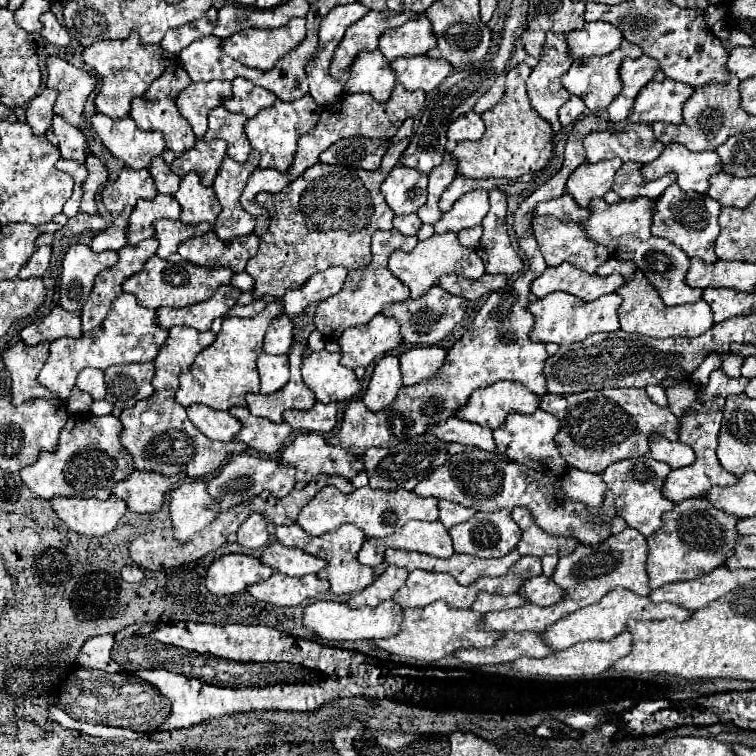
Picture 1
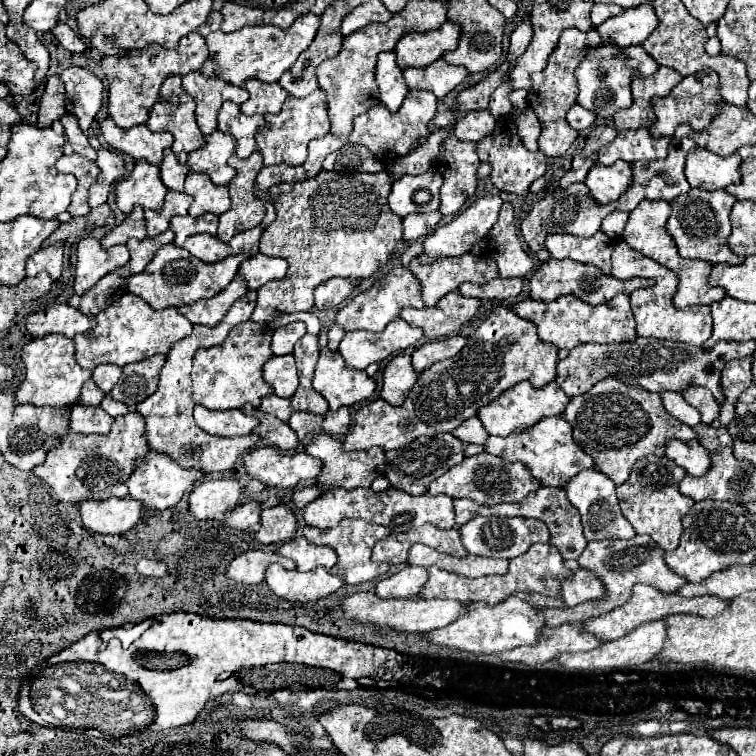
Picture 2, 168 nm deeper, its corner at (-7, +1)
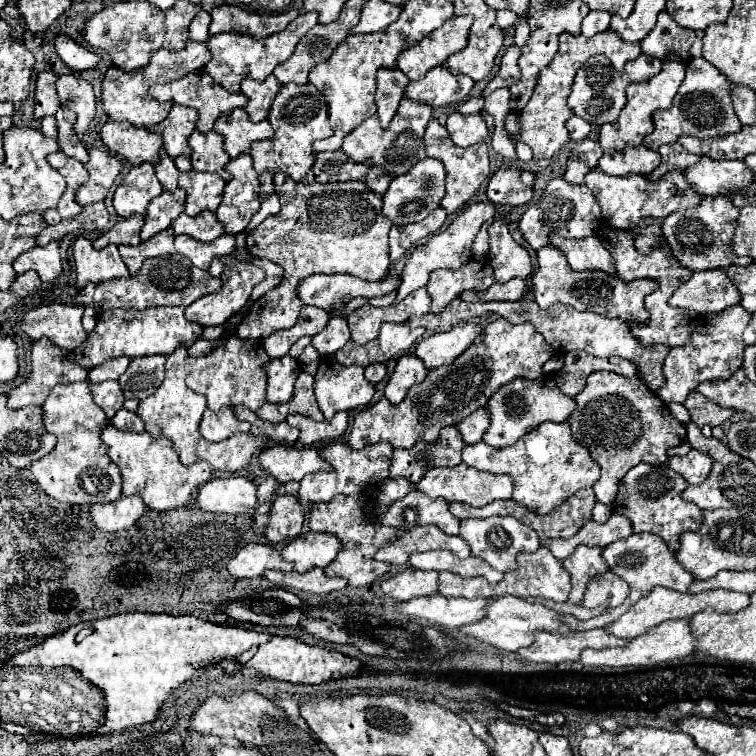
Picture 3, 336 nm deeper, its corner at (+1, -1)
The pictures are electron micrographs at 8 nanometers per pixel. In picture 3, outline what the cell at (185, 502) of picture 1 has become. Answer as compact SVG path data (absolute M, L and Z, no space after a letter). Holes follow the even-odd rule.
M244 476L212 478L200 488L196 506L216 514L252 514L256 506L256 486Z

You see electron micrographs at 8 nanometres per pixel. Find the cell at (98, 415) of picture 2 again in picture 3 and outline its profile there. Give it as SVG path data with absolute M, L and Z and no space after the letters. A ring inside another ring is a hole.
M106 424L102 428L102 442L108 444L108 454L124 478L122 494L140 496L144 504L156 512L174 510L188 504L192 492L196 492L212 476L212 468L206 462L192 464L188 468L182 466L178 454L172 450L172 442L166 438L152 438L148 432L122 432L112 424Z

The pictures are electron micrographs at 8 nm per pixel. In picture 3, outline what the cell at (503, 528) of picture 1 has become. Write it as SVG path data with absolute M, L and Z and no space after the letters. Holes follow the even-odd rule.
M492 516L492 518L470 518L460 522L460 538L470 544L472 556L486 560L500 572L508 572L516 568L518 552L536 552L540 548L540 540L534 528L528 528L520 520L512 516Z

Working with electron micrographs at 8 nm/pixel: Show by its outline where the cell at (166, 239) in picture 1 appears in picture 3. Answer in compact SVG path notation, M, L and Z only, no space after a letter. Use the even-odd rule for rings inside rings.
M200 212L198 216L186 216L180 214L174 222L172 222L172 230L174 234L188 234L200 242L212 242L214 238L222 236L222 224L216 220L214 212Z

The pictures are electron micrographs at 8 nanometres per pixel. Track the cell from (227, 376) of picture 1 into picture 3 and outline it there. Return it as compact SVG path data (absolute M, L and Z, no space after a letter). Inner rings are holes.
M234 332L214 344L206 356L186 356L186 386L196 394L202 394L212 412L222 406L246 406L258 410L266 402L266 372L264 364L270 356L264 352L260 340L240 340Z

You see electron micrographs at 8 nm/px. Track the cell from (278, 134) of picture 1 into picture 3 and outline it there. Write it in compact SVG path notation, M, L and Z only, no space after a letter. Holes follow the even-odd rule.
M284 84L270 108L268 116L272 128L274 128L274 138L270 140L260 140L252 144L250 156L254 160L254 170L256 172L284 172L292 176L294 180L302 180L302 176L312 168L314 164L314 154L312 154L312 142L320 138L332 136L332 128L328 124L328 106L322 94L312 86L312 84Z

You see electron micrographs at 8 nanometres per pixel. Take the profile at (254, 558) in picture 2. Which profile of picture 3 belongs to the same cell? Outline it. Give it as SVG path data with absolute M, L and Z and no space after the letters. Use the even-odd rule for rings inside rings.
M248 544L228 562L228 572L234 578L256 578L268 568L288 572L294 566L292 562L286 562L274 546L268 544Z

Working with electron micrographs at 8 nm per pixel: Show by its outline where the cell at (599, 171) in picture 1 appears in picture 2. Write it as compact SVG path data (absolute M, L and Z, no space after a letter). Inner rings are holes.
M614 162L612 166L596 164L588 172L584 184L592 190L592 196L596 196L596 202L602 202L602 204L614 202L632 184L632 164L628 162Z

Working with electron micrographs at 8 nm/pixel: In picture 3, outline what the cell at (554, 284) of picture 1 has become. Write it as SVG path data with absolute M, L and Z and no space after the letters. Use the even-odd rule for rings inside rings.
M544 246L538 250L538 270L532 276L532 292L540 308L548 308L556 302L562 302L574 306L580 312L590 310L610 318L618 316L626 322L644 322L648 318L648 312L644 312L644 296L654 292L656 288L658 288L656 280L644 278L644 280L624 282L618 276L610 276L600 270L576 272L566 264L562 252L556 250L554 246Z

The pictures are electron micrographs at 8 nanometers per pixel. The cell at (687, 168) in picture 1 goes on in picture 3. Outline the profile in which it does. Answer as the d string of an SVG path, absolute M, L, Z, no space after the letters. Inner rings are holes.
M704 156L698 164L686 168L684 176L696 194L716 196L748 186L754 174L740 160L712 160Z

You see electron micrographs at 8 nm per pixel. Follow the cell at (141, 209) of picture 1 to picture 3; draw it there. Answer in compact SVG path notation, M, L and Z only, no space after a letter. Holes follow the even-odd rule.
M180 188L174 192L164 190L160 196L156 196L148 204L148 214L144 218L144 226L140 232L144 242L148 238L152 238L156 232L166 230L170 226L170 222L184 212L184 198L186 198L186 192Z

